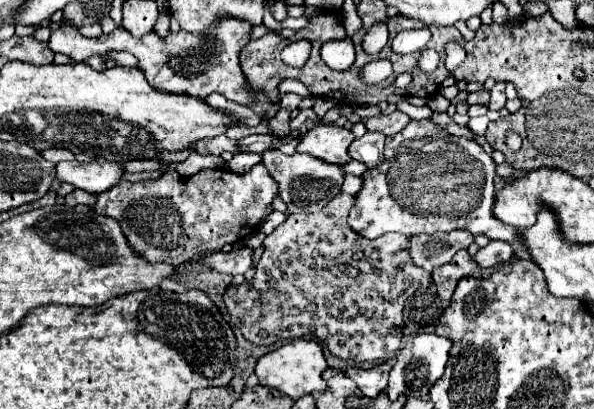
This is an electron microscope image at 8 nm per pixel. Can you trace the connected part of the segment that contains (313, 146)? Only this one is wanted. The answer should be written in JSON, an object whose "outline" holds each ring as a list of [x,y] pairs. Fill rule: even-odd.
{"outline":[[[320,123],[314,125],[298,143],[296,151],[298,153],[308,153],[312,157],[318,157],[328,163],[344,165],[350,161],[348,157],[348,145],[354,141],[352,131],[338,127],[338,125],[328,125]]]}

